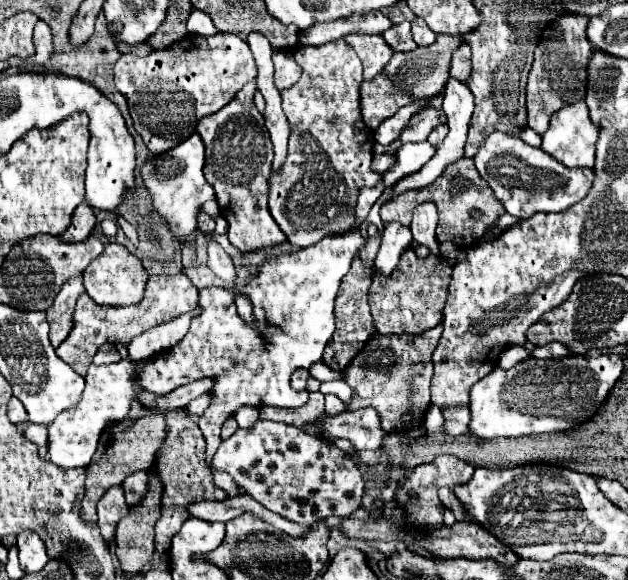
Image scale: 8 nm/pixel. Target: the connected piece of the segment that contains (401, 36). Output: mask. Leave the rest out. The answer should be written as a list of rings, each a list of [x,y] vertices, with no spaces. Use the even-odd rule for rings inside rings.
[[[402,21],[402,23],[396,23],[392,25],[388,31],[384,31],[382,35],[386,39],[386,43],[394,49],[394,51],[414,51],[414,47],[418,47],[412,39],[412,33],[410,33],[410,23],[408,21]]]

